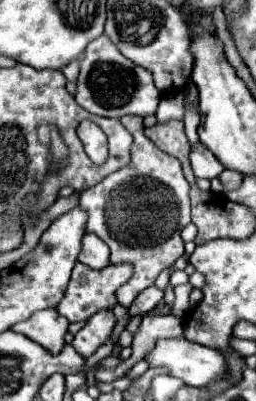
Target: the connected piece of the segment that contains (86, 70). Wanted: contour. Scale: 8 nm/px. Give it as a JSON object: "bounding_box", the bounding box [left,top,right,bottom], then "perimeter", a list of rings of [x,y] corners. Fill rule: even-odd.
{"bounding_box":[75,34,161,118],"perimeter":[[[105,34],[89,42],[81,58],[81,72],[77,78],[75,100],[79,106],[103,118],[121,118],[125,114],[145,118],[149,114],[155,114],[159,98],[161,92],[155,88],[151,74],[141,66],[129,62],[129,58],[125,58]]]}

